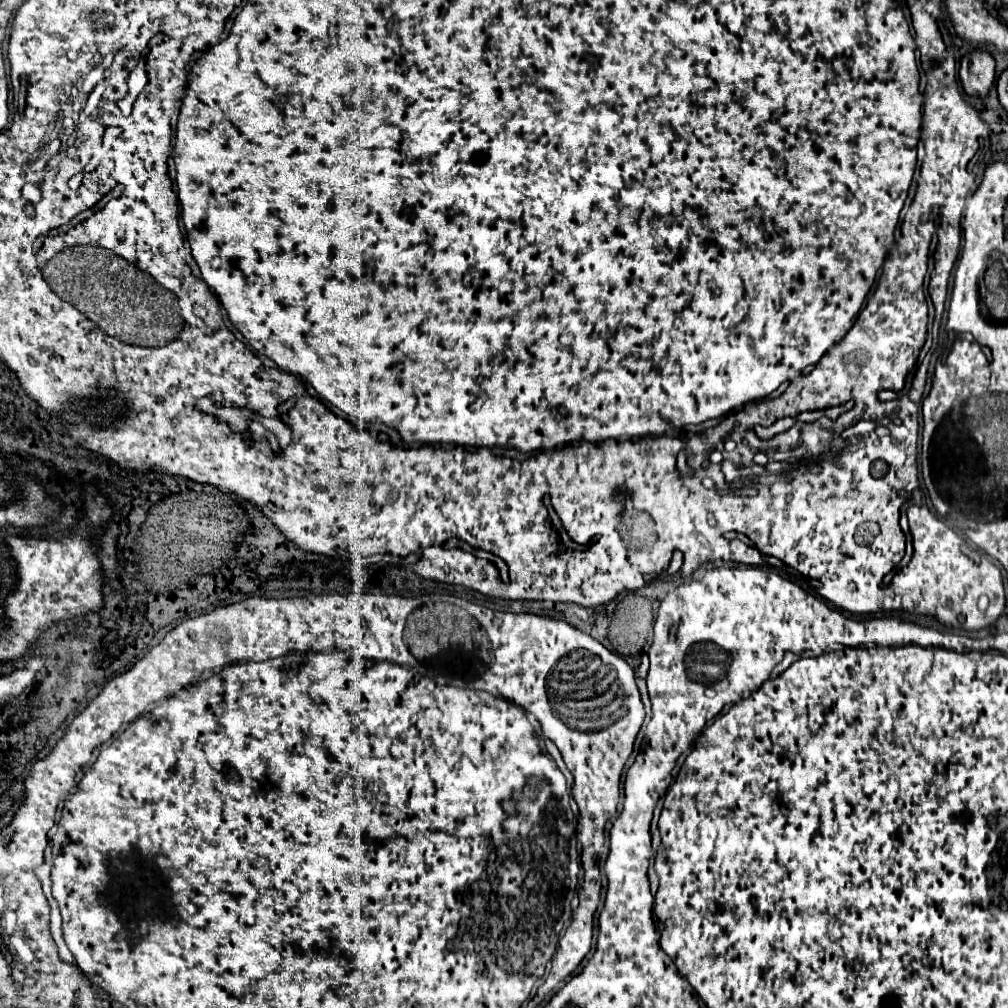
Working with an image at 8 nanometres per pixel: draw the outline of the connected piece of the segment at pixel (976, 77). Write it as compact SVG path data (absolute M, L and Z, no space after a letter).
M974 51L962 59L962 67L958 71L962 89L968 97L986 99L994 85L994 59L990 53Z

